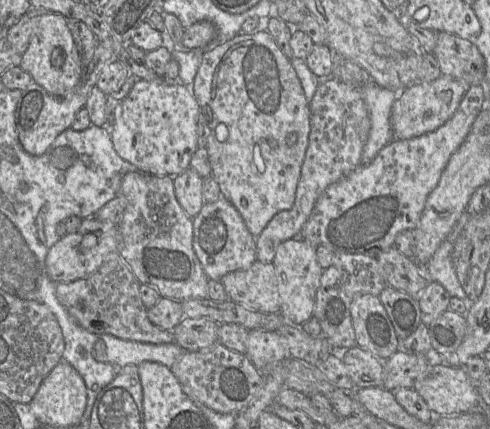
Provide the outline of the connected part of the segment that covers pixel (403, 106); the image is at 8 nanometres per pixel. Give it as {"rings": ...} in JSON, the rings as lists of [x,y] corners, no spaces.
{"rings":[[[441,75],[434,81],[419,81],[401,90],[390,114],[393,139],[418,137],[442,126],[453,116],[469,86],[463,80]]]}

